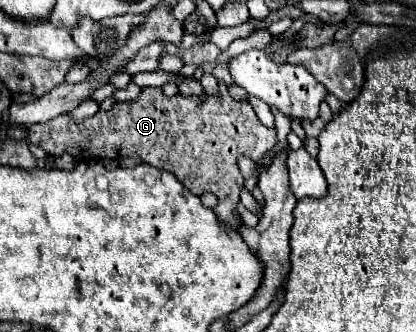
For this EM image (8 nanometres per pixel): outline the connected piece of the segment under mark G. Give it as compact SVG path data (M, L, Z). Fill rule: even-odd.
M219 81L217 95L203 93L199 97L163 97L161 89L143 87L135 101L117 101L111 111L99 111L79 123L71 121L67 115L59 115L47 123L31 125L27 135L31 143L41 145L43 151L53 157L69 153L77 161L101 161L137 155L143 163L177 175L195 195L217 195L219 203L213 207L213 213L223 225L235 231L239 231L243 223L237 205L245 183L237 159L247 155L259 163L277 143L275 129L259 123L249 101L233 99L223 81Z

